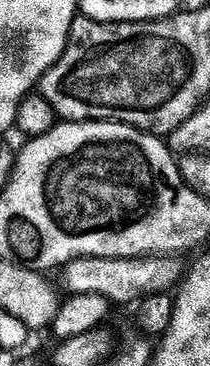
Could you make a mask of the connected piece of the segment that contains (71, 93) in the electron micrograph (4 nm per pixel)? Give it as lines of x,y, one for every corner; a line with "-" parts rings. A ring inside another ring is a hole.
125,20
127,28
95,28
95,32
99,32
99,40
95,40
95,32
83,31
83,39
70,39
67,42
67,48
63,52
63,57
54,64
51,69
43,75
39,81
37,88
45,99
53,106
56,117
62,118
67,122
78,122
80,120
117,120
121,124
131,124
135,128
141,129
143,132
149,132
153,136
160,138
170,137
171,131
165,128
165,88
171,88
171,79
181,78
184,70
187,68
189,59
187,47
181,44
177,38
171,38
167,34
166,20
146,20
145,22
129,22
-
163,56
167,56
167,64
171,70
163,68

